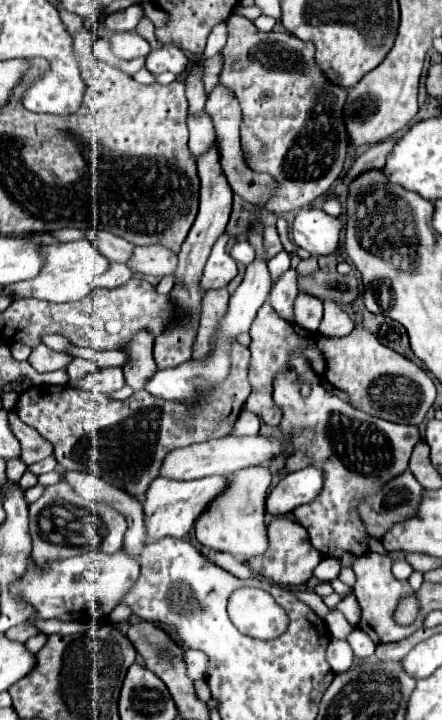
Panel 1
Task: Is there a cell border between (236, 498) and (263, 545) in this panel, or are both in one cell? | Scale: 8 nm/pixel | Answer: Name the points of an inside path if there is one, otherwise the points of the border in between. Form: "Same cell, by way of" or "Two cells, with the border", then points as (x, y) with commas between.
Same cell, by way of (254, 538)

